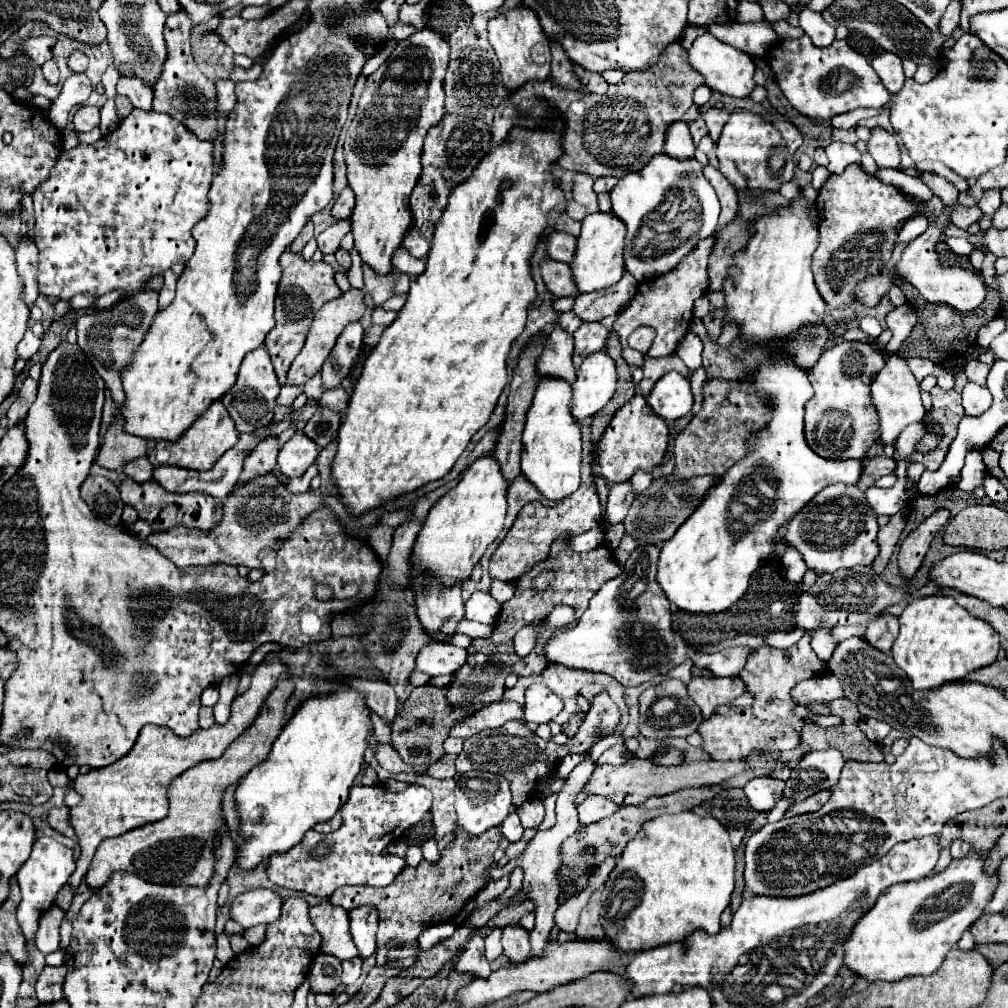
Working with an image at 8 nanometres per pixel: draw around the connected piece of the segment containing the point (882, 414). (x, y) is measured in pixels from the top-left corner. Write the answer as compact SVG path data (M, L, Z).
M891 355L885 361L885 367L877 373L875 381L871 383L871 403L877 411L879 417L879 431L881 431L881 443L883 445L893 445L899 437L899 433L913 423L923 421L925 417L925 407L921 403L921 389L913 373L909 371L907 363L899 359L897 355Z

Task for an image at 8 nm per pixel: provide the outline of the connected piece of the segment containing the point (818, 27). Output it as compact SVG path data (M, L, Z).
M803 9L799 13L799 21L801 21L801 29L811 37L813 45L827 47L835 41L835 29L829 23L825 23L821 13L811 11L811 9Z

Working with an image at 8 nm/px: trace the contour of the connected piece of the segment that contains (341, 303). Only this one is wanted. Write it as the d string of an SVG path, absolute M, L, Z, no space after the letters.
M349 289L347 293L343 293L341 297L333 299L333 301L327 301L315 315L313 319L313 325L309 327L309 335L307 335L307 341L305 341L305 347L303 351L295 357L289 373L287 373L287 383L289 385L303 385L307 379L311 379L313 375L319 373L325 357L329 355L329 351L333 349L333 343L337 341L337 335L341 335L341 331L345 329L347 323L351 321L359 321L365 313L367 305L365 305L365 291L363 289Z

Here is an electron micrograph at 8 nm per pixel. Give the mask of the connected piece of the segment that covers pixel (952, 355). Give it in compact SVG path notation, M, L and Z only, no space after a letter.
M903 279L897 281L897 285L905 291L907 303L913 307L913 311L917 315L917 325L913 327L911 335L903 341L903 345L899 349L899 355L903 355L903 357L925 357L937 365L943 365L947 359L963 359L973 349L977 349L977 331L987 321L995 319L1001 313L1001 301L999 299L987 299L981 307L977 307L977 311L961 313L949 305L929 303L925 299L921 299L919 293Z

